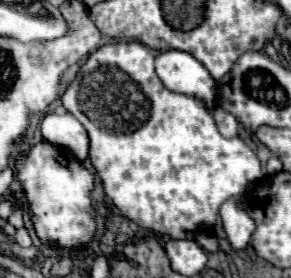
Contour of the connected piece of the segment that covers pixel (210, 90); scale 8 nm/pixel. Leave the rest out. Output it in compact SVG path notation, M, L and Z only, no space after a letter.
M168 50L156 56L156 74L172 92L200 98L208 110L216 106L218 84L208 74L206 66L192 54L182 50Z

